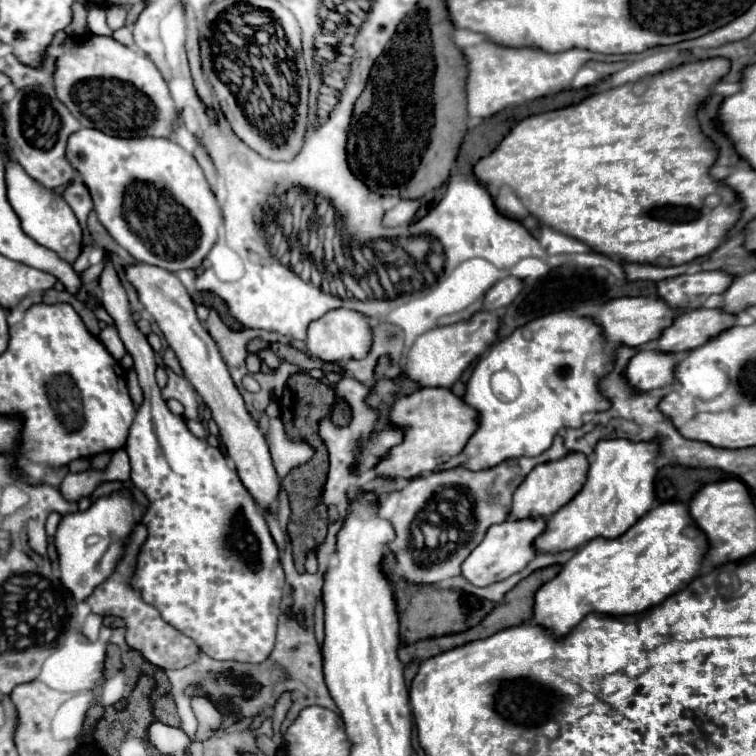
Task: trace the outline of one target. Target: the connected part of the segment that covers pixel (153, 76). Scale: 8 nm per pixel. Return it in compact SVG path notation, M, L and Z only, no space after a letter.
M91 35L87 41L77 43L69 53L57 59L57 71L53 79L55 79L57 97L61 99L61 103L87 129L99 129L111 137L123 137L123 139L131 139L131 137L165 137L167 139L173 131L177 109L161 71L145 53L125 47L111 37Z

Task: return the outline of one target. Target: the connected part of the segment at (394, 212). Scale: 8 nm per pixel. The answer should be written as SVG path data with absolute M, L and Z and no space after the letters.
M403 199L403 201L399 201L393 209L389 209L389 211L385 213L383 223L385 223L387 227L409 225L409 223L413 221L413 215L415 215L415 211L419 209L421 203L423 203L421 199Z

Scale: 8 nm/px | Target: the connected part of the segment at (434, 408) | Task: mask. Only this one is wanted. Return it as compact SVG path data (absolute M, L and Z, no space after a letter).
M421 387L411 395L399 397L389 413L391 415L385 421L401 427L405 431L405 439L401 445L393 447L389 455L385 455L385 459L375 467L375 471L383 477L393 479L411 479L421 471L433 471L441 463L447 463L451 457L463 451L469 437L479 427L477 411L445 387Z

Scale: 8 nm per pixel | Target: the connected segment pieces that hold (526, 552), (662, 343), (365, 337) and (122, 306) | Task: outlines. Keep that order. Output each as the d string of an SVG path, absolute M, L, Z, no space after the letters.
M517 519L517 521L503 521L499 525L493 525L481 545L465 559L463 563L463 577L477 585L487 587L491 583L497 583L501 579L507 579L509 575L521 571L527 567L527 563L537 555L533 541L539 537L545 529L545 519Z
M693 309L677 315L671 327L659 337L659 349L671 353L685 353L695 347L705 345L709 339L717 337L725 329L735 325L737 315L731 315L723 309Z
M333 309L329 313L325 313L321 319L309 323L307 329L307 349L309 355L315 355L323 361L349 361L349 359L363 359L367 357L371 343L373 343L373 335L371 335L371 327L369 327L369 317L353 311L353 309Z
M105 255L105 269L99 277L99 285L101 303L111 315L127 353L133 357L135 373L145 393L125 443L125 451L131 461L131 483L149 499L149 509L143 515L149 537L137 557L137 571L131 585L139 587L143 601L153 605L169 625L191 637L209 657L219 661L263 663L275 645L279 605L287 587L285 575L281 577L279 549L267 529L263 513L259 507L255 509L253 497L245 491L237 473L227 465L225 455L217 447L211 447L205 439L197 439L187 429L185 419L167 409L155 381L155 353L131 317L127 293L113 263L109 261L109 255Z

